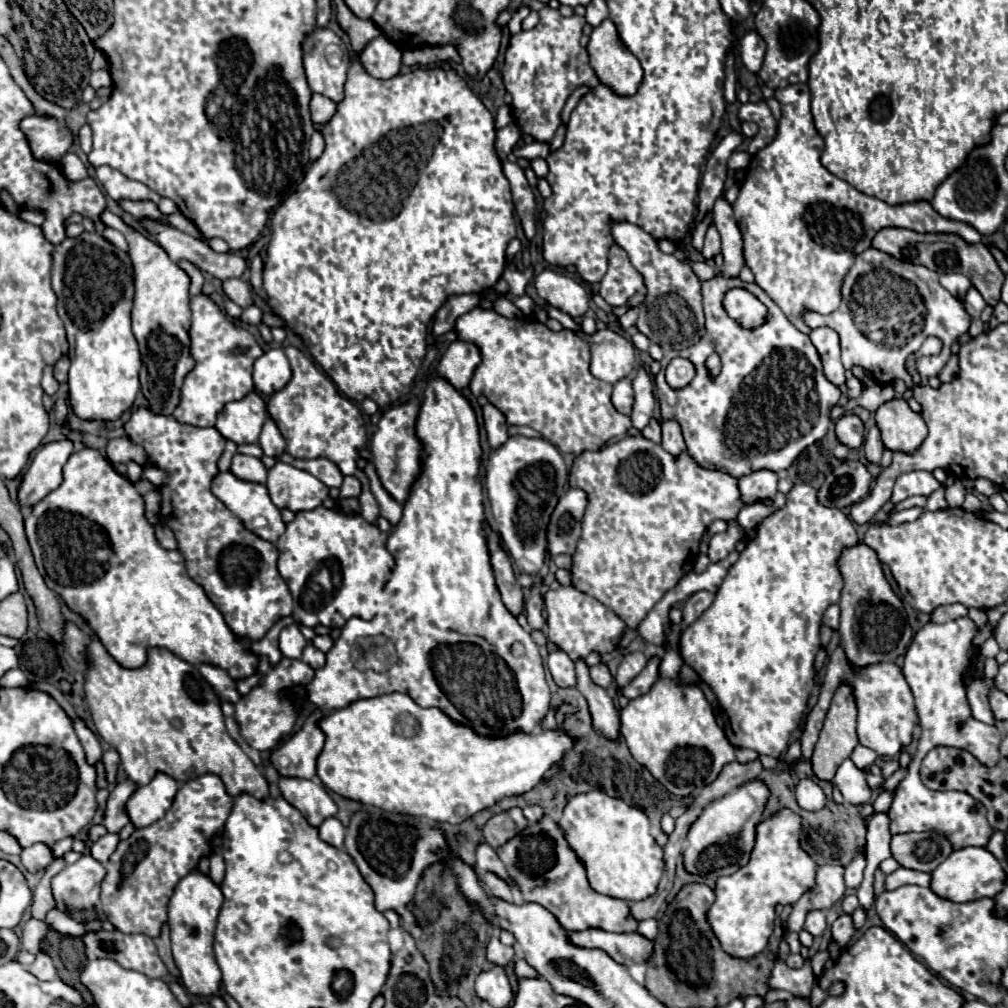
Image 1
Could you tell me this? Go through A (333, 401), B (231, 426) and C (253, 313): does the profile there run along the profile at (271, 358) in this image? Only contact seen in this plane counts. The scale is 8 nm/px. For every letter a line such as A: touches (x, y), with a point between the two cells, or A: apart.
A: touches (290, 376)
B: touches (260, 394)
C: apart

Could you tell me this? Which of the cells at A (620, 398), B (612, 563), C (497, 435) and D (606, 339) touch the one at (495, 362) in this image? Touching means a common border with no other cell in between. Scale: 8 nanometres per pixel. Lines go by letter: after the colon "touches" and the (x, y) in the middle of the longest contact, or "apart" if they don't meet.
A: touches (614, 405)
B: touches (589, 450)
C: touches (499, 411)
D: touches (589, 363)

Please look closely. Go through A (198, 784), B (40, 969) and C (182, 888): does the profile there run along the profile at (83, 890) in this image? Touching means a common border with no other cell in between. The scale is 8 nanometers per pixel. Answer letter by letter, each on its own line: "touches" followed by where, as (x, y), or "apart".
A: touches (100, 884)
B: apart
C: apart

